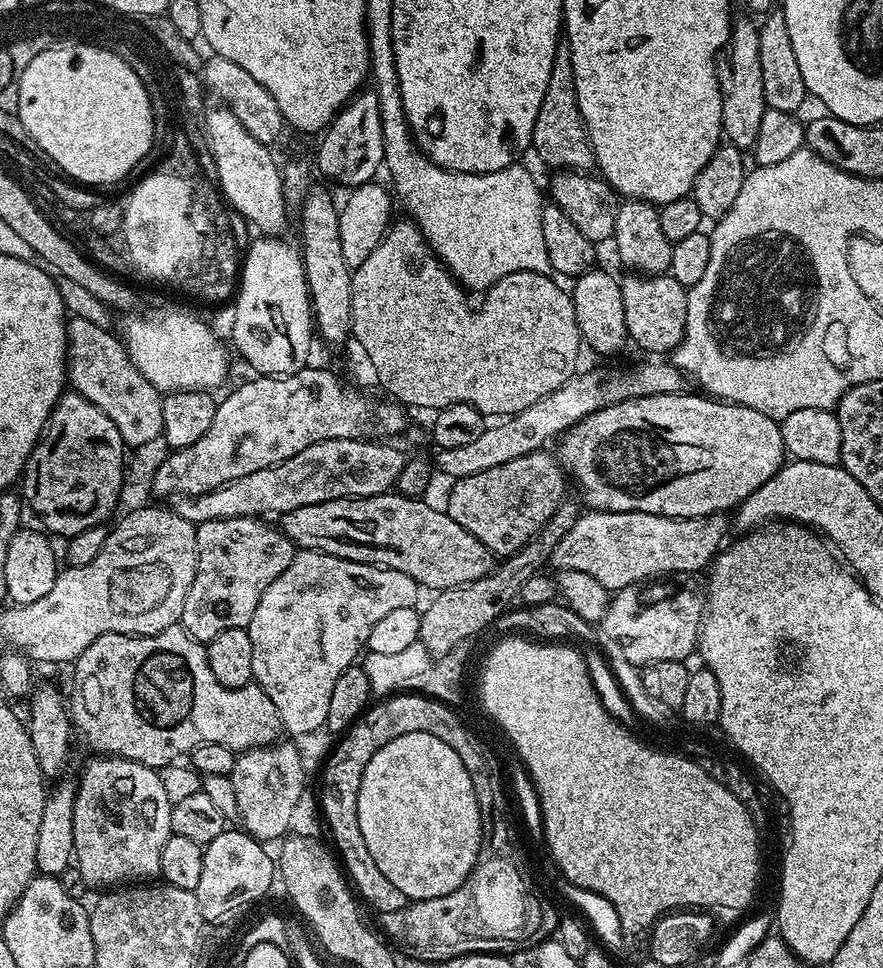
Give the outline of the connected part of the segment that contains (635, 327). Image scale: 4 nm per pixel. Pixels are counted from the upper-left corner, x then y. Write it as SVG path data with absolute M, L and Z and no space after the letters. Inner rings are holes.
M624 274L619 277L622 292L622 314L626 316L626 330L629 341L637 344L644 354L671 354L682 342L686 334L686 302L688 289L683 288L671 274L663 276L649 276L645 278L640 274Z

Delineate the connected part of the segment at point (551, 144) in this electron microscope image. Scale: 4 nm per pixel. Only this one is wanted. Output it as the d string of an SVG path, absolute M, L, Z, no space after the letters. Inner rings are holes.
M560 46L556 49L554 66L550 66L550 82L546 82L546 94L542 98L542 106L538 106L538 118L534 122L530 148L552 170L585 174L593 171L596 159L588 141L588 131L584 129L584 119L578 110L578 94L574 90L574 66L567 47Z

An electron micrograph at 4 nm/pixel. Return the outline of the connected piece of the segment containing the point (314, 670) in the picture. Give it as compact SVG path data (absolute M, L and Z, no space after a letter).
M307 550L297 554L290 566L286 566L286 570L282 570L282 574L278 574L278 578L270 582L270 586L266 586L256 607L258 614L250 618L247 626L252 651L253 681L273 704L281 729L292 736L308 736L311 732L324 728L334 682L338 682L338 674L357 663L358 657L365 651L370 630L374 630L374 626L384 615L393 610L411 608L417 603L417 585L401 576L398 570L389 568L377 568L376 576L379 576L379 580L372 580L372 584L364 584L364 576L360 576L360 572L356 572L356 576L352 576L352 572L348 572L348 576L344 576L344 572L336 572L336 596L332 596L332 592L328 592L324 584L308 592L304 584L308 584L308 572L312 572L312 564L324 564L324 576L328 576L328 557L330 554L325 552Z

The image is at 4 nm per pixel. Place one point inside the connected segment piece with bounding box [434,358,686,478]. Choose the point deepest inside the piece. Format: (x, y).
(531, 430)

